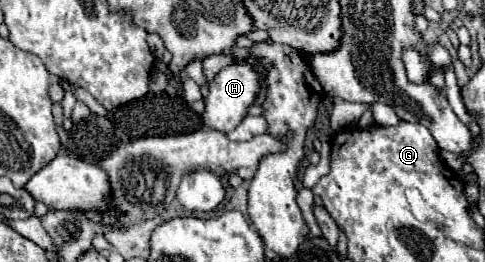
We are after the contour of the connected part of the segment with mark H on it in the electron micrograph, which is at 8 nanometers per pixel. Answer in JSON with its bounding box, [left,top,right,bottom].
[203,60,261,134]

